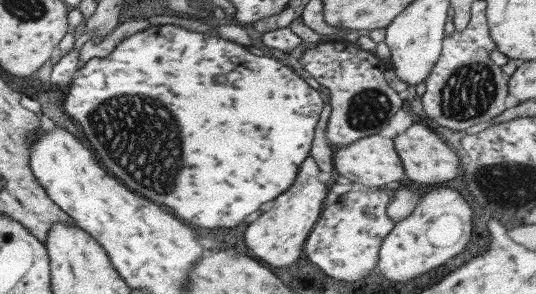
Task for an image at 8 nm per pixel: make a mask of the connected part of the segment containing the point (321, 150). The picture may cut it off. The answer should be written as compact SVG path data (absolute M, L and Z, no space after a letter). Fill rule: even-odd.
M328 102L323 105L321 114L319 114L319 118L317 118L313 138L309 145L308 156L314 159L314 162L319 167L319 171L321 171L323 180L331 180L329 184L333 184L333 180L337 178L337 174L333 172L334 166L332 165L331 148L327 146L327 140L325 140L325 127L327 126L329 114L330 106Z

